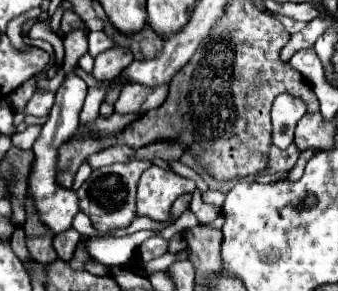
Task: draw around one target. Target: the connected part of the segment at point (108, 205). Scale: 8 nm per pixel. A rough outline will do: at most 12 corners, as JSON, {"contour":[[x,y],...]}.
{"contour":[[148,160],[98,168],[78,206],[100,234],[134,220]]}

